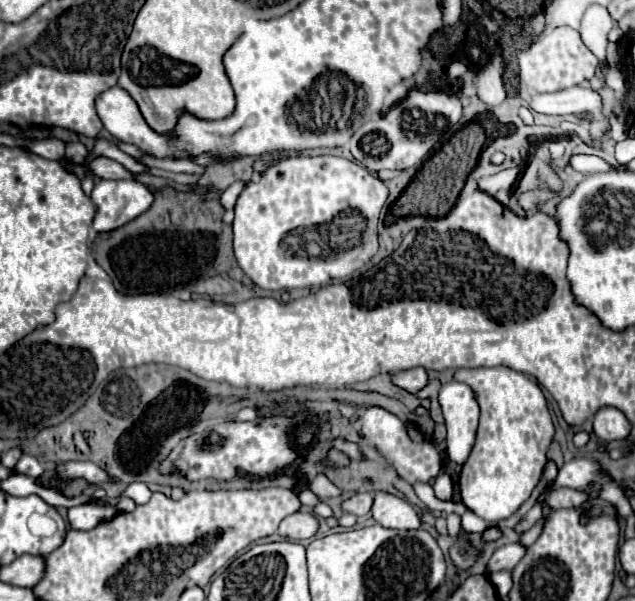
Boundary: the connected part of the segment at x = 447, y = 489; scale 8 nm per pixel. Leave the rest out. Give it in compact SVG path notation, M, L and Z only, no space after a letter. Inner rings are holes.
M441 473L435 481L433 481L433 491L435 491L435 497L441 499L441 501L449 501L451 495L453 495L453 483L451 483L451 477Z

